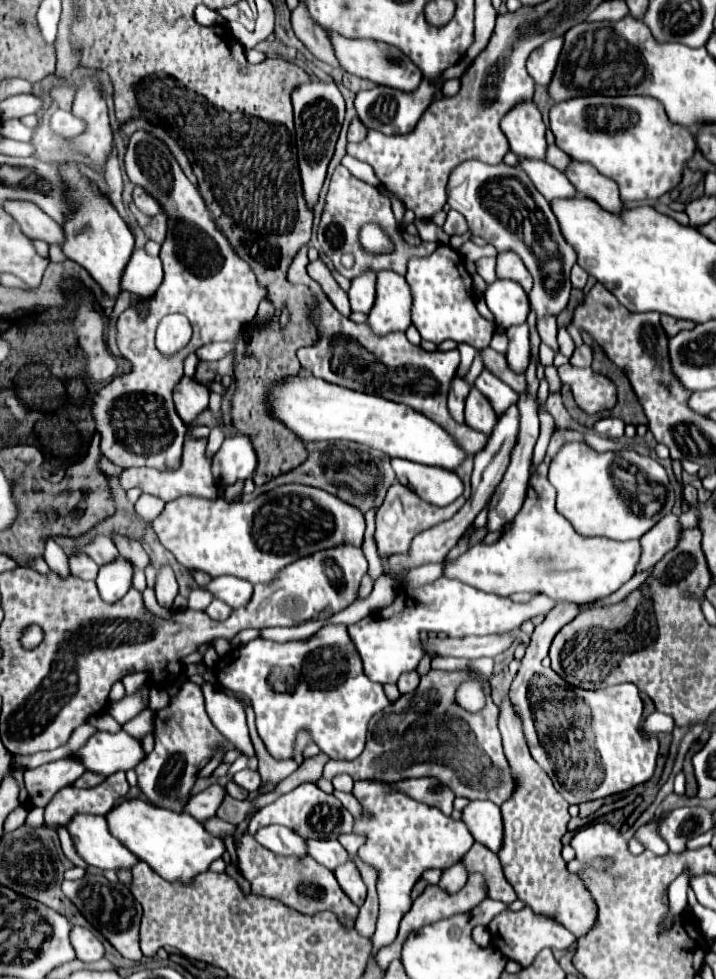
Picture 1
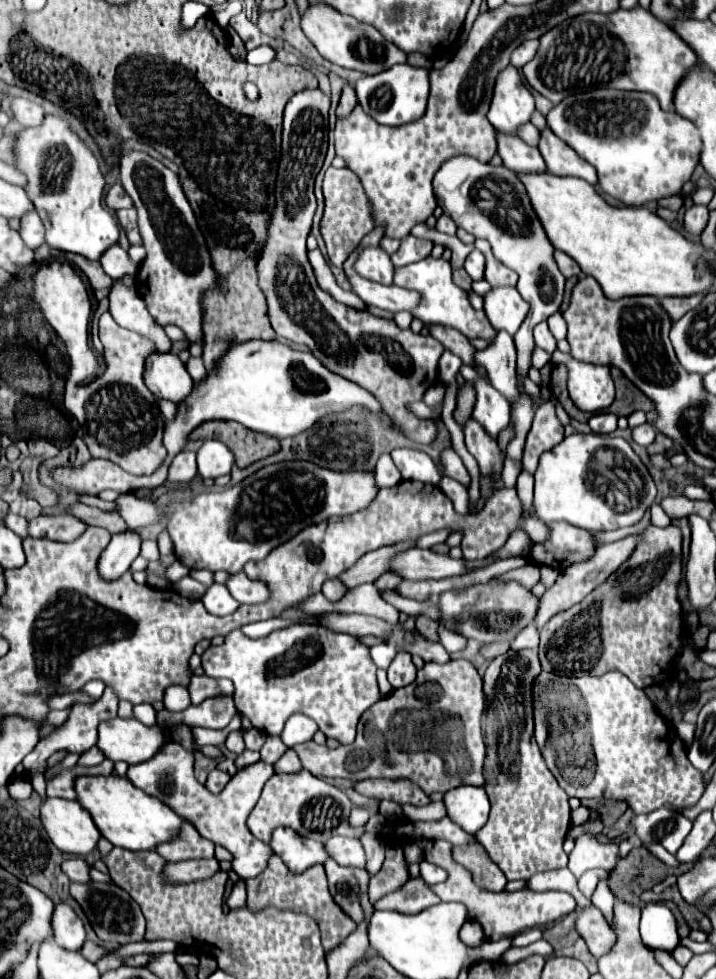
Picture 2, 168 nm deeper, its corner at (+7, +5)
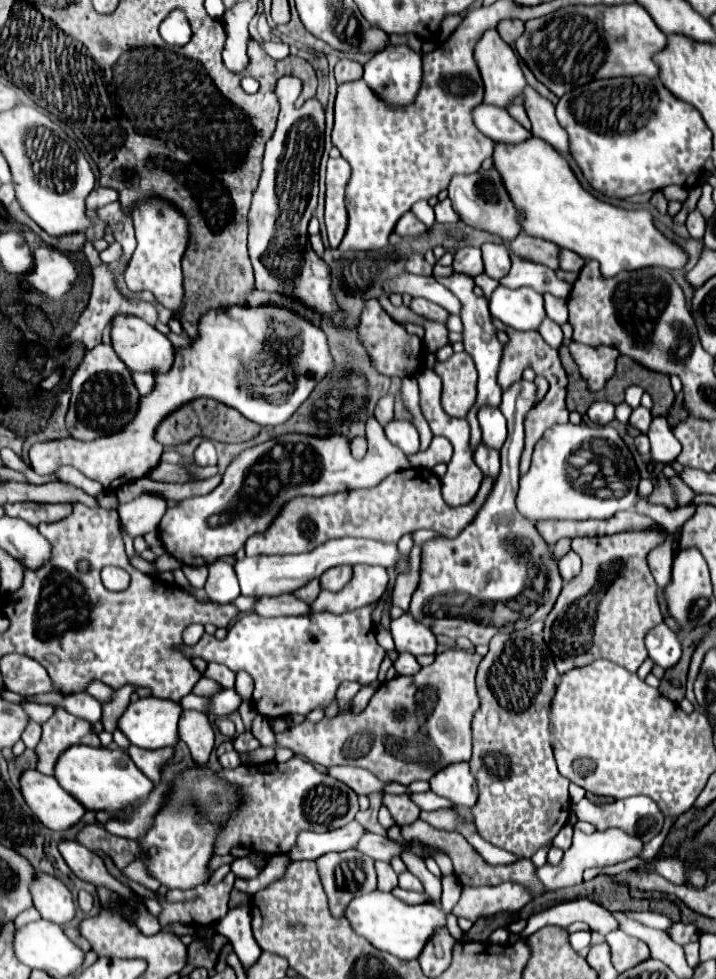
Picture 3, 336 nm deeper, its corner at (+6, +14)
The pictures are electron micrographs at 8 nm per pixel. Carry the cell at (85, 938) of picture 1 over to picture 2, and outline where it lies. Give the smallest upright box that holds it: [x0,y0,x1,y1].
[51,903,85,951]

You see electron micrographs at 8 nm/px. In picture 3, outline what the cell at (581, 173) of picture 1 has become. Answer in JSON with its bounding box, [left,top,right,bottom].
[524,88,570,154]

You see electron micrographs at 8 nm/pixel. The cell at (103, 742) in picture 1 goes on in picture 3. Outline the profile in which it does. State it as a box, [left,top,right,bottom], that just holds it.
[116,696,182,750]

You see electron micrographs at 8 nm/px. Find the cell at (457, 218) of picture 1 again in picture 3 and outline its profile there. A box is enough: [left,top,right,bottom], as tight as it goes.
[434,198,458,224]

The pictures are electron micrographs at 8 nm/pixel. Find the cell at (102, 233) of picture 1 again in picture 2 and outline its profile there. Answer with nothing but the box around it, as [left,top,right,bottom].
[13,115,117,259]

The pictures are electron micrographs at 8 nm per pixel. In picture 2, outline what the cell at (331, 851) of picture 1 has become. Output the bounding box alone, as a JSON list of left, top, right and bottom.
[325,837,365,869]

